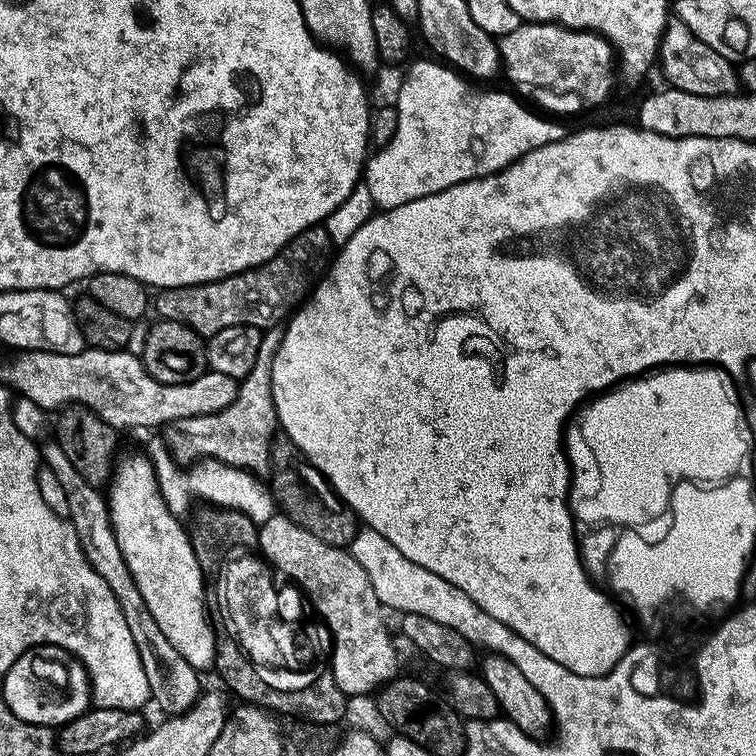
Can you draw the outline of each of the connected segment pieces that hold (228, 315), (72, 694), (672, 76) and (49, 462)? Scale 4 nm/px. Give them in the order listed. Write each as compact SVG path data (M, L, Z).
M317 226L294 238L294 242L290 242L277 256L270 258L270 262L262 266L247 268L242 274L227 276L226 279L218 282L161 291L157 295L160 296L157 300L155 297L154 312L157 312L160 320L184 324L205 338L222 334L222 330L230 330L230 326L250 326L267 330L276 325L283 325L313 295L316 285L320 283L324 273L330 267L332 251L334 252L334 245L328 237L327 227Z
M39 651L27 652L3 677L2 698L22 722L37 724L40 728L59 729L78 719L90 708L90 681L87 672L71 672L60 660L52 656L39 656Z
M672 18L668 21L668 28L665 29L663 39L660 41L658 64L661 69L664 67L664 76L669 80L667 83L686 94L735 96L741 91L737 65L731 60L722 58L722 54L718 54L718 50L710 50L710 46L706 46L706 42L699 40L690 30L690 26L686 26L679 18Z
M56 443L43 445L42 460L47 468L58 474L58 482L66 489L66 502L70 502L70 519L80 536L80 545L96 573L103 578L110 590L114 590L114 598L118 598L118 606L122 606L122 614L126 614L126 626L130 626L130 634L134 634L134 642L138 646L138 654L142 658L142 666L146 670L146 678L150 678L152 700L160 703L160 708L169 717L182 716L196 704L202 695L200 688L201 673L170 646L166 634L162 634L158 622L154 622L154 614L146 606L146 598L142 598L142 590L134 582L134 574L130 574L130 566L126 566L126 558L122 548L118 546L118 538L112 529L112 512L109 501L100 493L101 489L91 485L78 474L65 451Z

